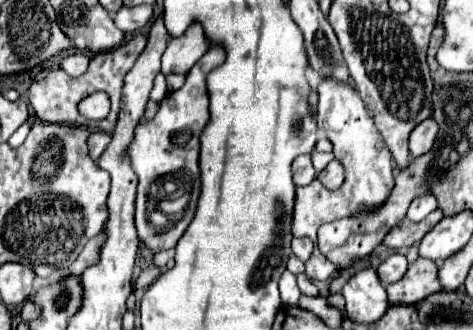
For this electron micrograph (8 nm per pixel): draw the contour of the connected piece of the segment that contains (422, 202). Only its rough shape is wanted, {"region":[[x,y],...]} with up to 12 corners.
{"region":[[432,193],[420,195],[408,209],[410,221],[422,221],[438,209]]}

